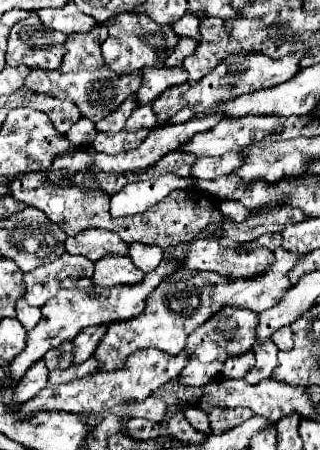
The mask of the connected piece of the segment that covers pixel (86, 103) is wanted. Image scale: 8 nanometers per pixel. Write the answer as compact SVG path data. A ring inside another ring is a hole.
M99 23L91 33L71 33L67 37L67 53L63 55L63 65L53 71L43 71L43 69L31 69L27 75L25 87L51 95L57 99L71 99L79 109L81 115L89 117L91 121L101 121L107 117L113 107L119 107L131 93L129 85L129 75L115 75L105 67L103 55L101 55L101 43L107 39L107 25Z

